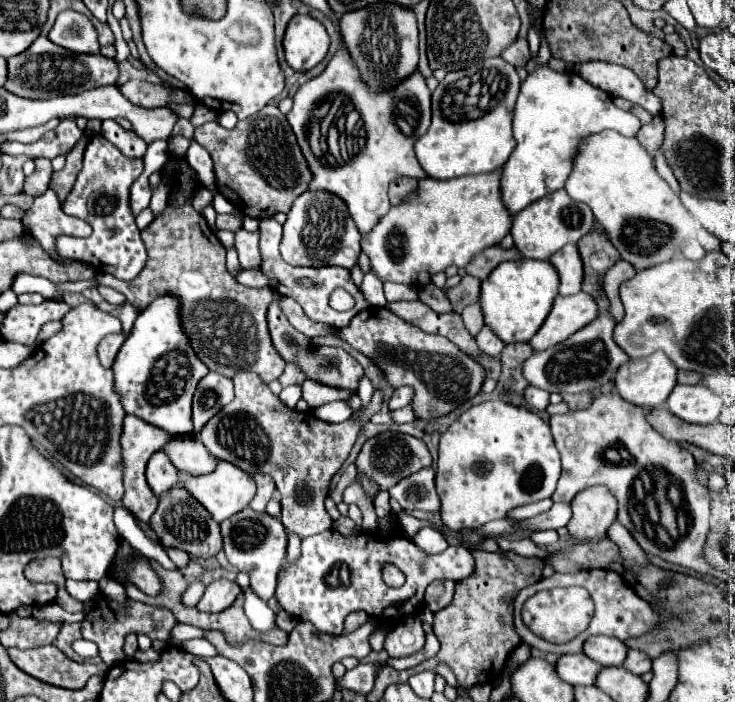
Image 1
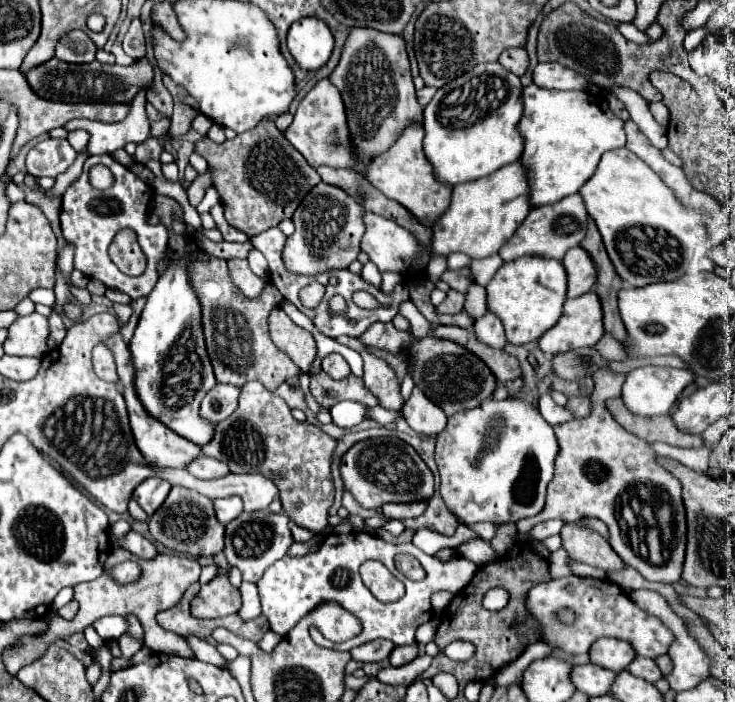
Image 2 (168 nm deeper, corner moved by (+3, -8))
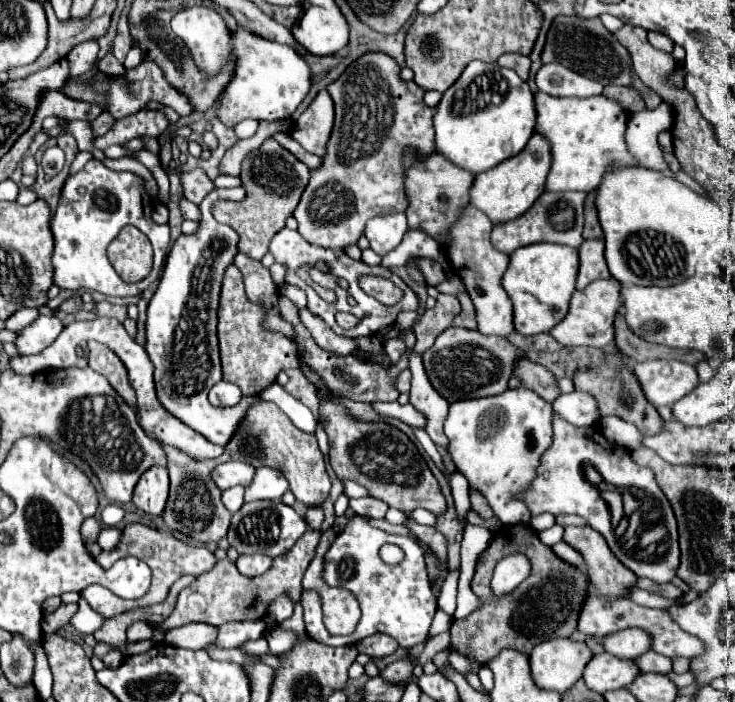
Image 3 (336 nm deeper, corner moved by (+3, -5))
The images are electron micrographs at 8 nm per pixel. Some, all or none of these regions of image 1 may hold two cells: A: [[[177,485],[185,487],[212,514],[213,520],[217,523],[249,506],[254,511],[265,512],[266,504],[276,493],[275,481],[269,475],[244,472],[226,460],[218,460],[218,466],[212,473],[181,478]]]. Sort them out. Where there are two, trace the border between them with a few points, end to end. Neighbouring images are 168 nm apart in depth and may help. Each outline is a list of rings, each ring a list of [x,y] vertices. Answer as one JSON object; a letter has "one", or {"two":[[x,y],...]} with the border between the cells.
{"A":{"two":[[250,473],[250,477],[255,482],[255,494],[249,501],[249,505]]}}

